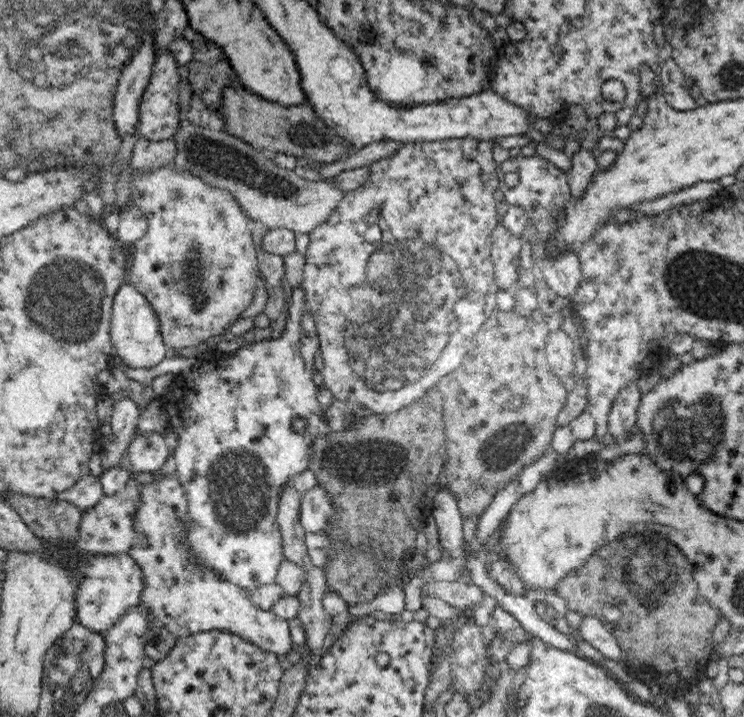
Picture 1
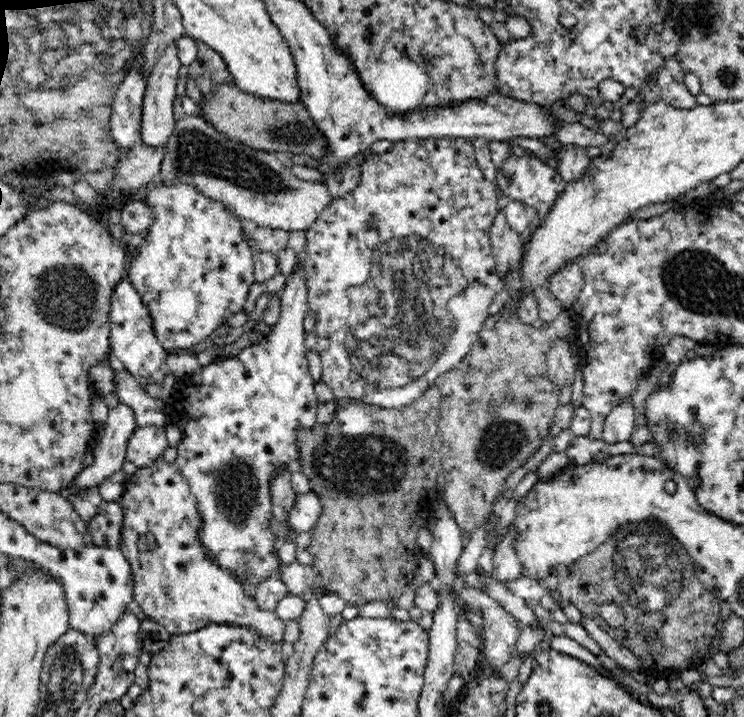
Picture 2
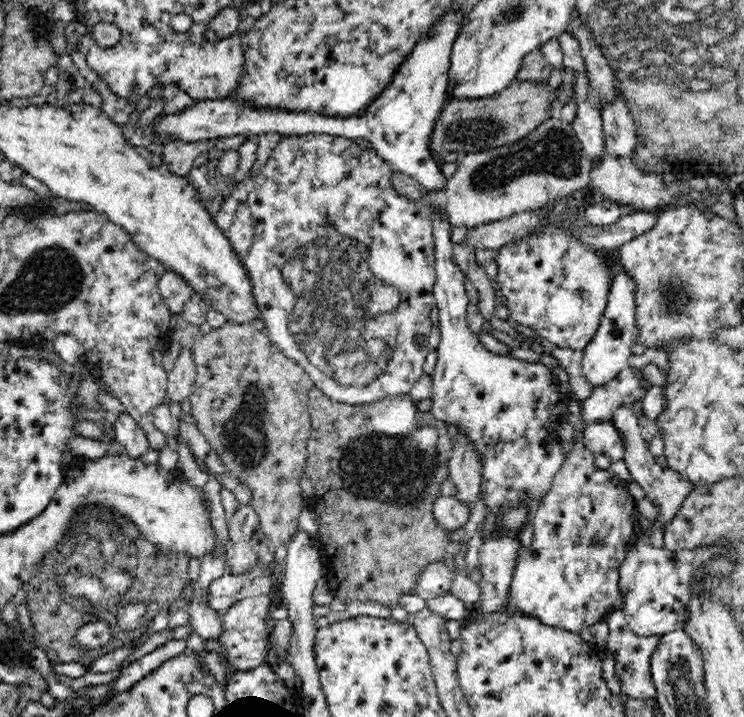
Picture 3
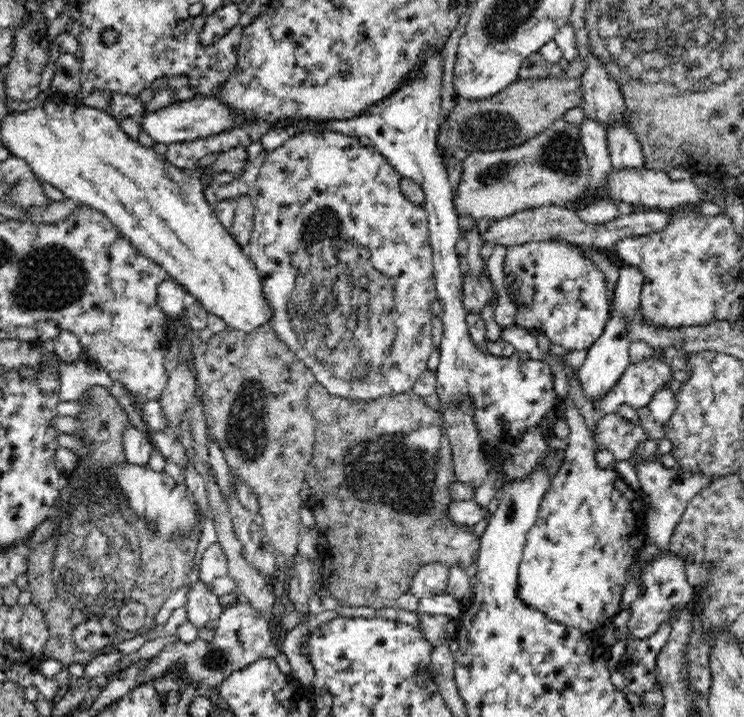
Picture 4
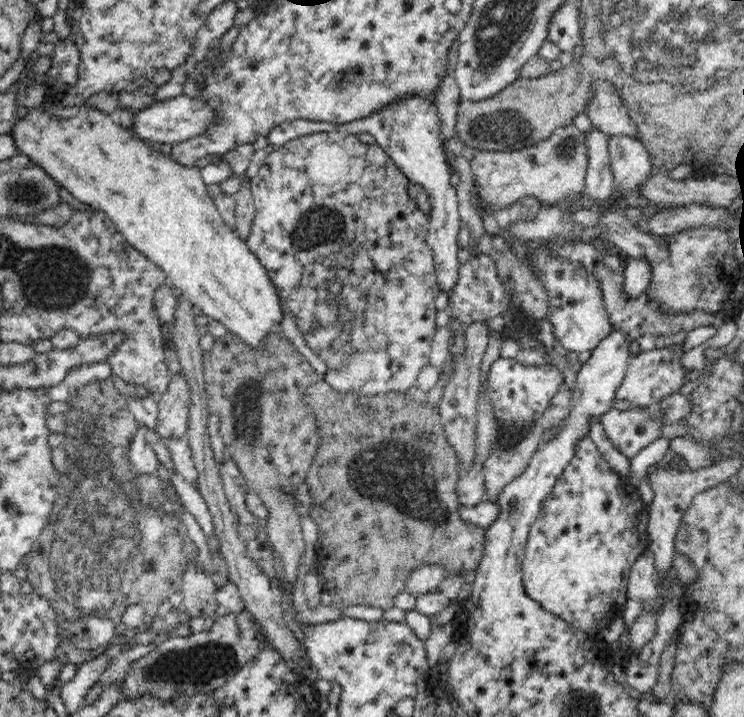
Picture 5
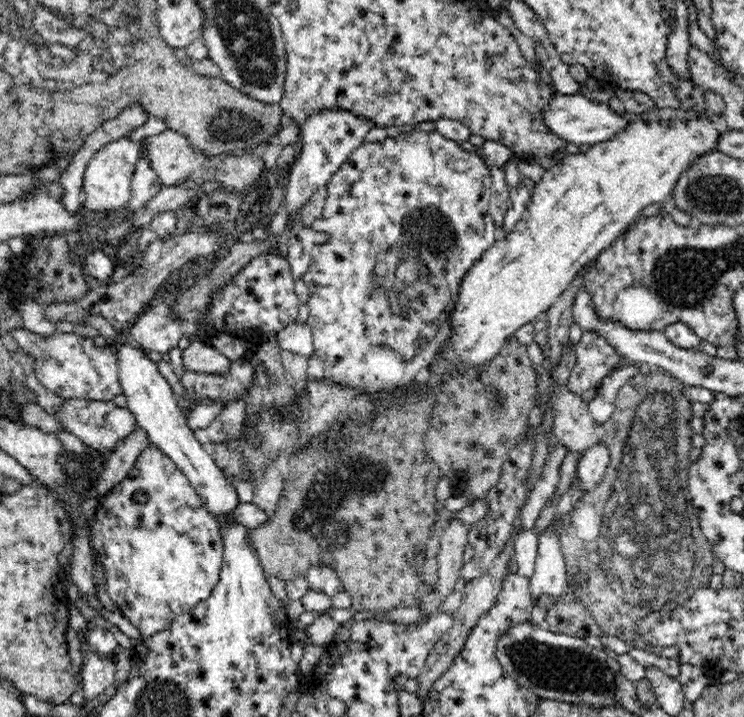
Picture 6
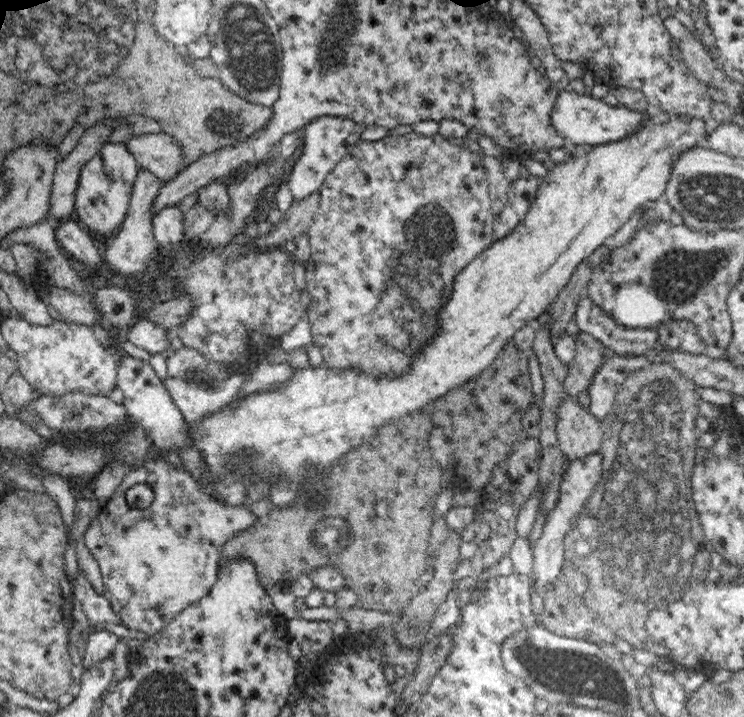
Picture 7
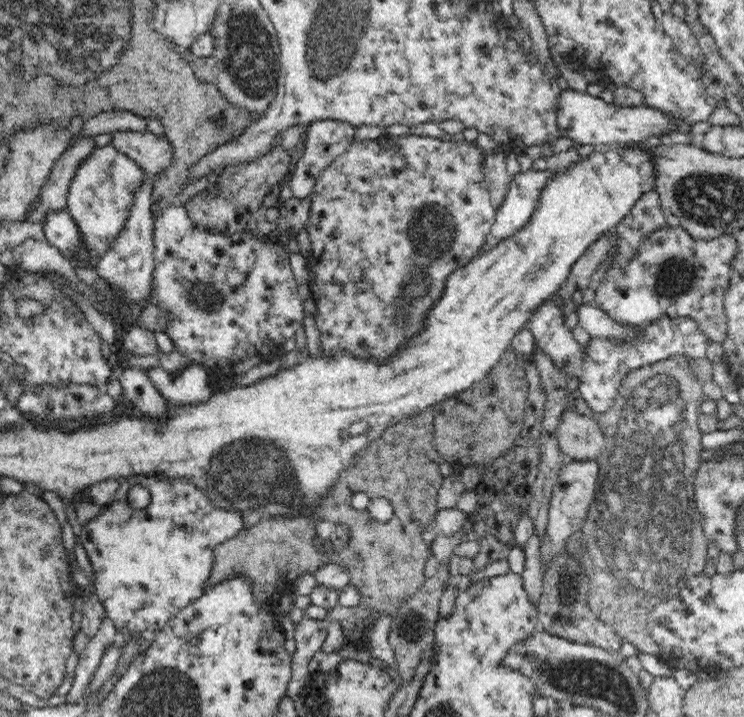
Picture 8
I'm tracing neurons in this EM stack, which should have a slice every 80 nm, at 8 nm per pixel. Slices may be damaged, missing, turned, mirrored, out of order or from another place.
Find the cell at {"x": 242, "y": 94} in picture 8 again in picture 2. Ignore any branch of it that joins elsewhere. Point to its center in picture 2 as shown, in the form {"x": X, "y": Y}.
{"x": 227, "y": 14}

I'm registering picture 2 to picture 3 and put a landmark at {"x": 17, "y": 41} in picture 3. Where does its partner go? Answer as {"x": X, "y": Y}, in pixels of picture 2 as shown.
{"x": 726, "y": 41}

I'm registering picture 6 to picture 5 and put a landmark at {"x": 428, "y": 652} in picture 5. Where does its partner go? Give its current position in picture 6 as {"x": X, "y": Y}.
{"x": 315, "y": 652}

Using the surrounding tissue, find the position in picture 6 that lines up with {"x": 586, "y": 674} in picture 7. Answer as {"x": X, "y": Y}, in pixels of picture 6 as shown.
{"x": 586, "y": 674}

